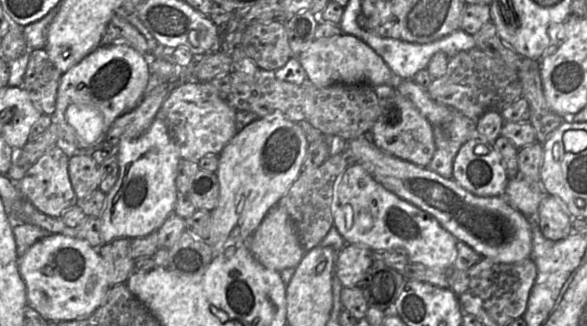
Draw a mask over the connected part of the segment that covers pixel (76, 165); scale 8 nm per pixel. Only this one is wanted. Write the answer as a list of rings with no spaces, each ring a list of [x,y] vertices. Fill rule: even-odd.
[[[76,155],[69,158],[68,172],[72,188],[79,201],[98,189],[99,164],[90,156]]]

